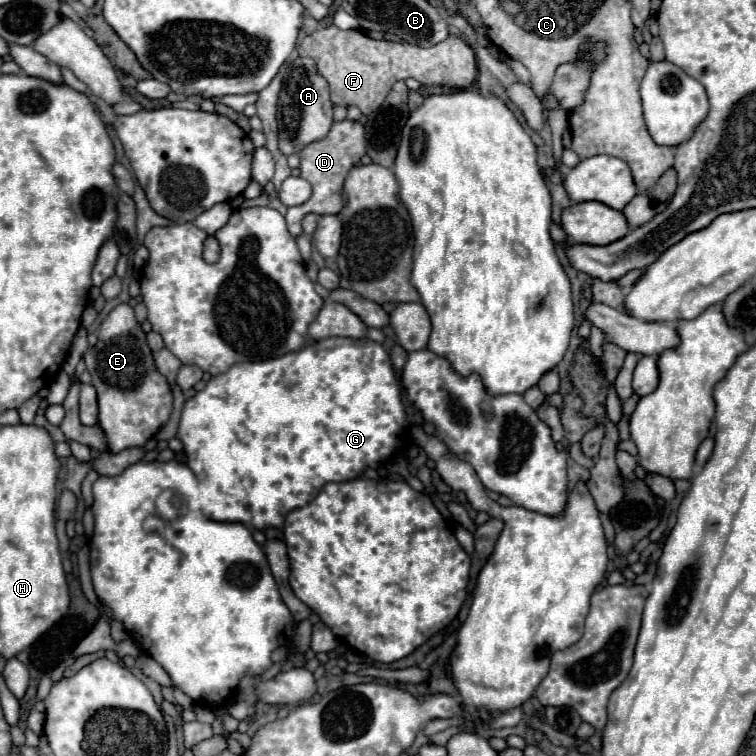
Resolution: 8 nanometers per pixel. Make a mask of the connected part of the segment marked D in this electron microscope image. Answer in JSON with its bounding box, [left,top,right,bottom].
[285,120,365,236]

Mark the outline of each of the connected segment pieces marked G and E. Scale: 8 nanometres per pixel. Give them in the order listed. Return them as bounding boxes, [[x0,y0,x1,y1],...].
[[177,338,409,530],[85,304,173,454]]

